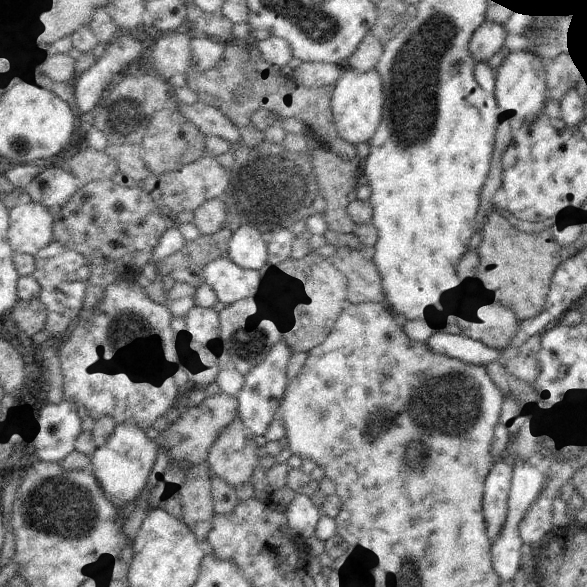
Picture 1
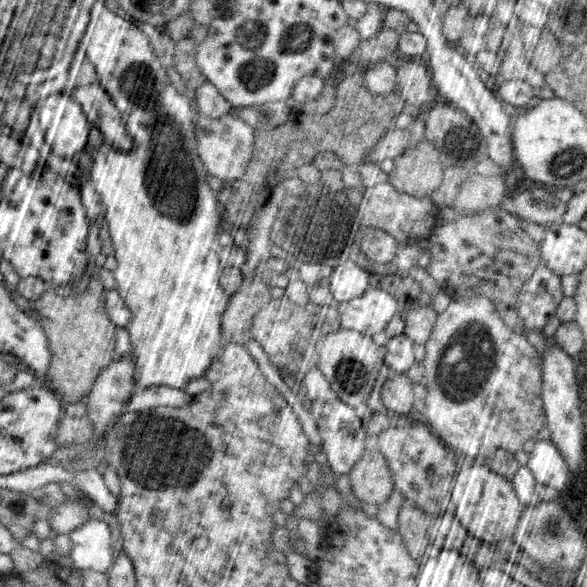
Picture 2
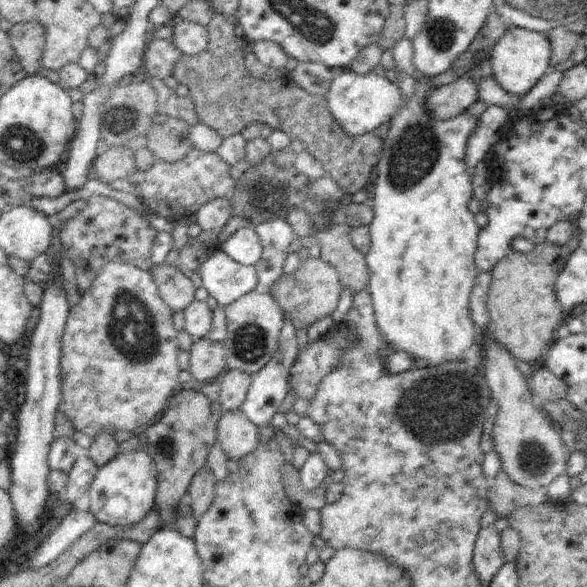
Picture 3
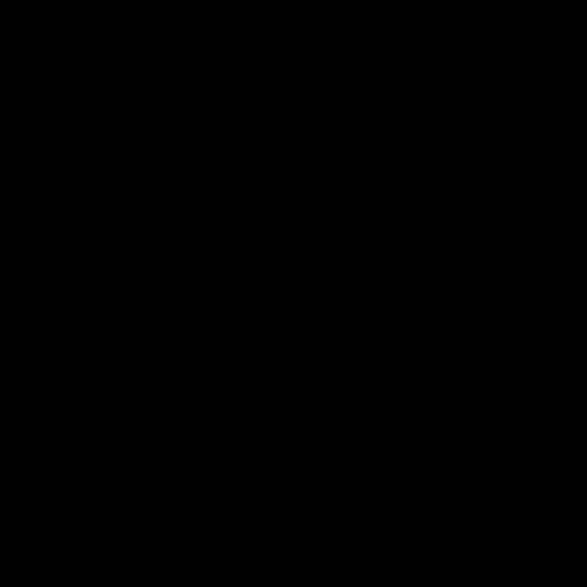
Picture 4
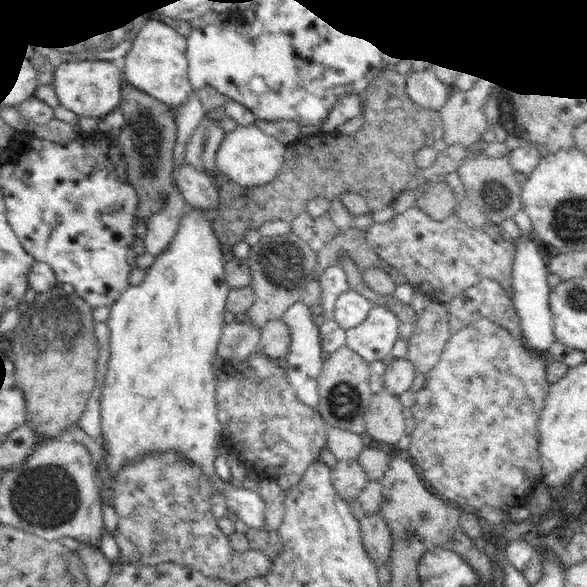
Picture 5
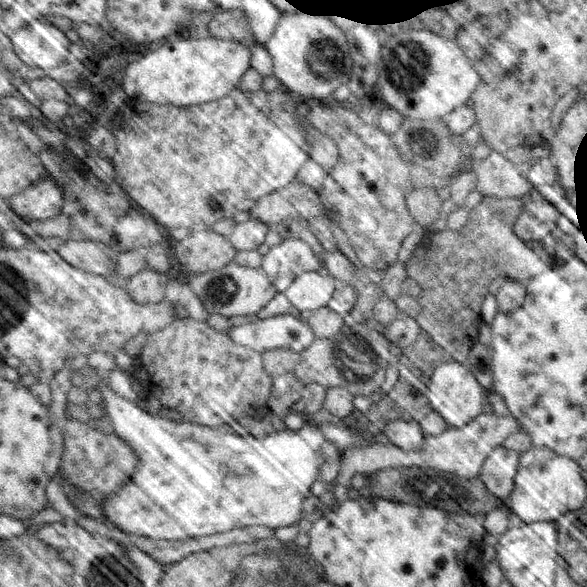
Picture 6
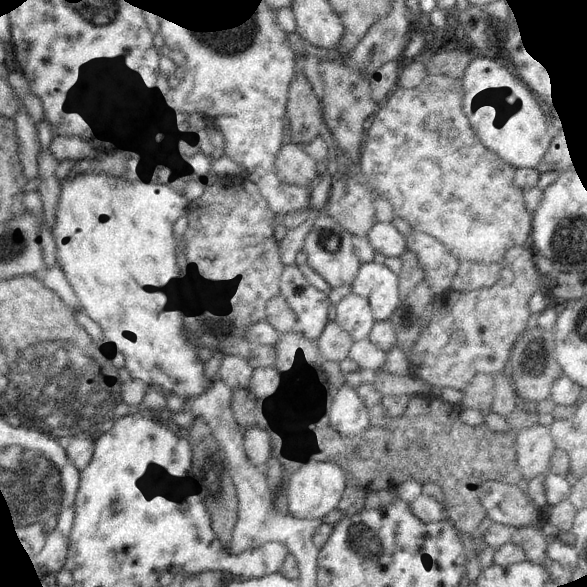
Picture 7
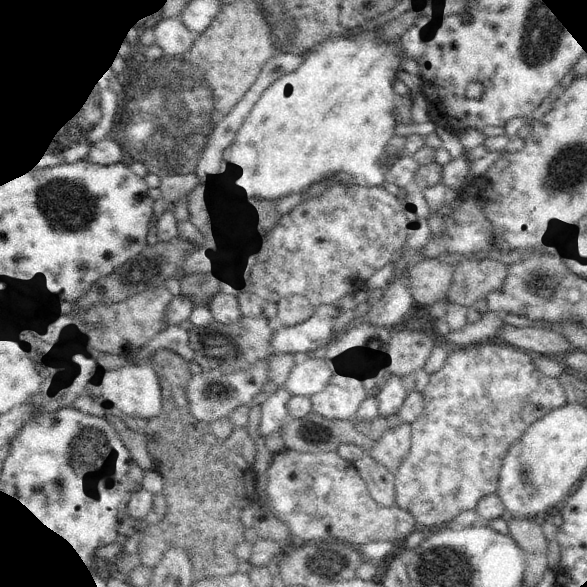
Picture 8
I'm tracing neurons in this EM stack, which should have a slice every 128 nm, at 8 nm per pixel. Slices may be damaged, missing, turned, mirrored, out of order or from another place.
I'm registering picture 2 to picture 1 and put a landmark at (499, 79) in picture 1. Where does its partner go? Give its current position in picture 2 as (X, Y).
(84, 132)

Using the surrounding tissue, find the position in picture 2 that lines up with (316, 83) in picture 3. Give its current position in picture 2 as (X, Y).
(267, 124)

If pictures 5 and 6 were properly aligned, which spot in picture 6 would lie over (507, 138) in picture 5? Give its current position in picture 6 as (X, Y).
(485, 137)

